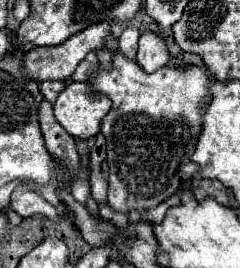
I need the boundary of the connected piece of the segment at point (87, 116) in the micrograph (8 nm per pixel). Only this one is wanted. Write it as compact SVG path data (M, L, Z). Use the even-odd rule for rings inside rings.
M67 83L67 87L59 93L57 101L53 103L53 113L55 113L55 119L59 121L59 125L69 133L73 135L75 139L89 139L89 137L95 137L99 133L99 125L101 125L101 119L109 113L111 109L111 99L107 95L101 95L95 91L95 95L91 95L89 91L89 83Z

